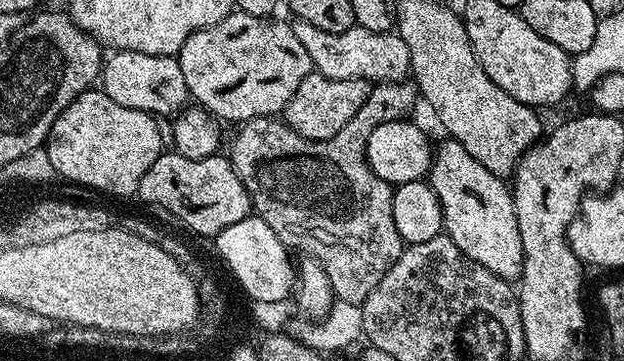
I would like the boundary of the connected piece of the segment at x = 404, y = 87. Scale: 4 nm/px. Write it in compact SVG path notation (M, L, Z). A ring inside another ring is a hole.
M413 80L375 84L360 111L336 135L313 141L296 134L292 153L282 153L278 143L274 143L276 149L272 143L266 149L256 147L250 135L246 135L246 175L250 157L258 153L254 171L278 171L276 177L282 177L278 185L282 187L282 183L286 183L288 187L280 195L270 195L272 199L268 197L266 209L257 216L262 217L291 250L299 249L299 254L318 261L320 267L324 267L324 275L328 275L328 283L332 283L335 298L344 303L361 306L364 299L372 295L372 287L384 279L388 267L402 254L404 242L392 220L395 186L373 173L366 158L366 144L373 129L382 123L409 118L417 101L420 94Z

